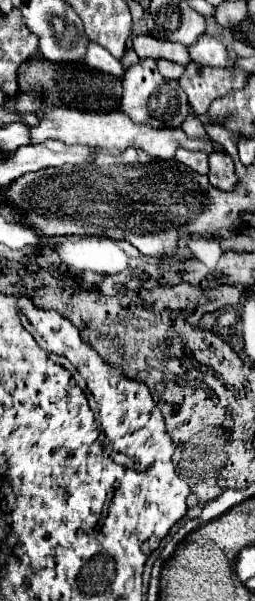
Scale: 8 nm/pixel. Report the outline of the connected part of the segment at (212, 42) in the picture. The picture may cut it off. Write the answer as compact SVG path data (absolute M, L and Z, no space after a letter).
M202 35L192 47L188 47L192 63L204 63L208 67L228 67L230 57L226 45L210 35Z

